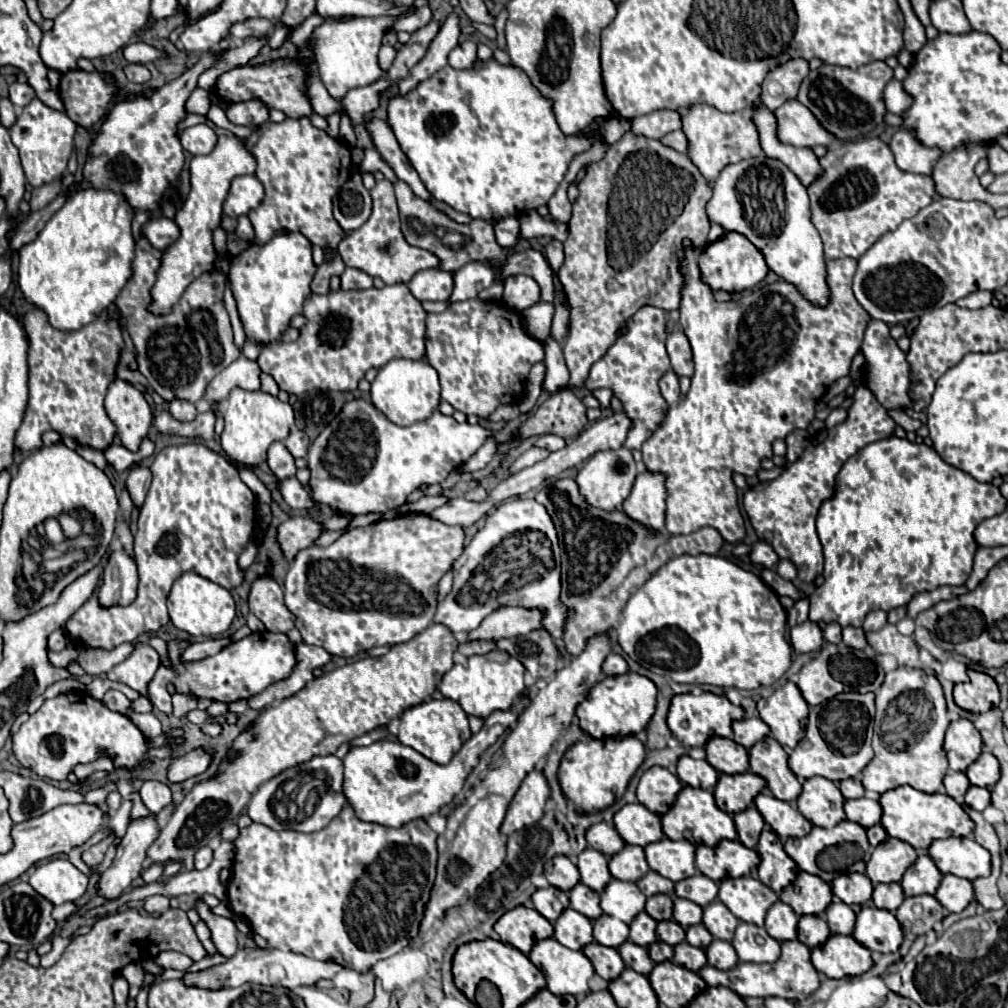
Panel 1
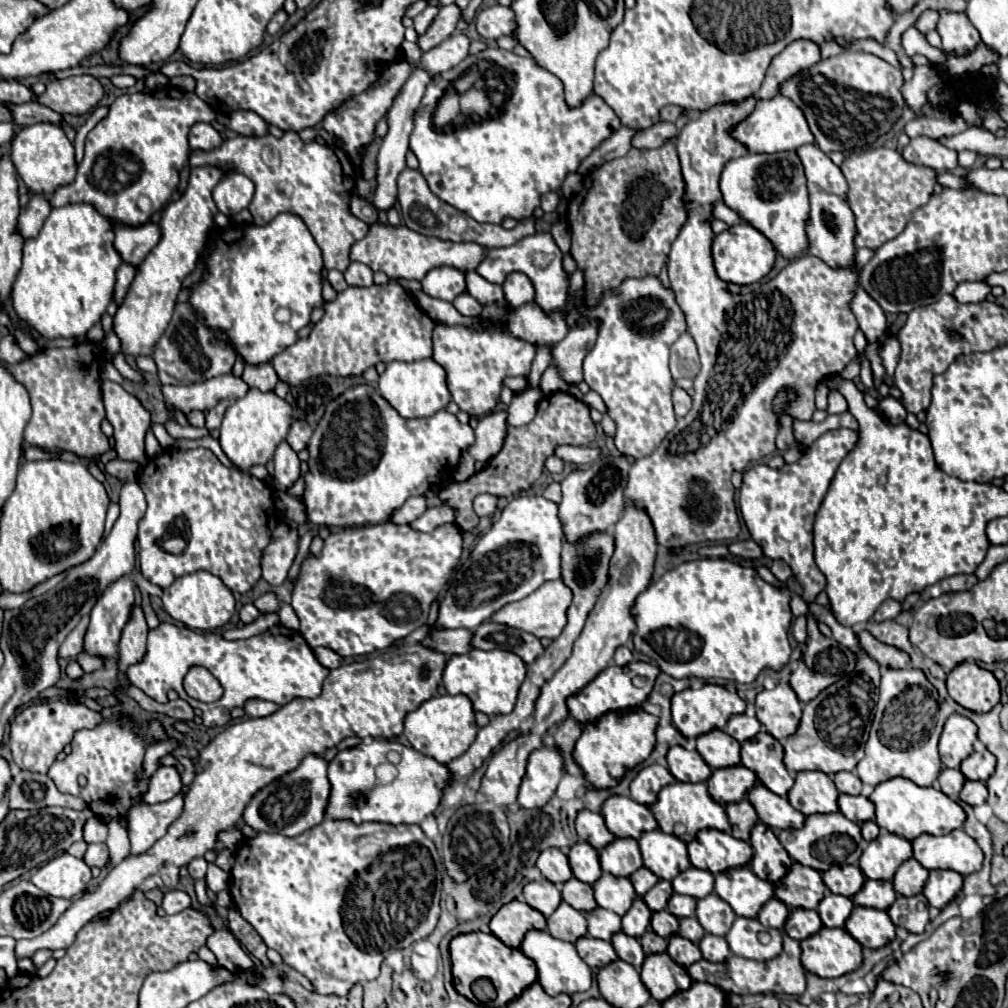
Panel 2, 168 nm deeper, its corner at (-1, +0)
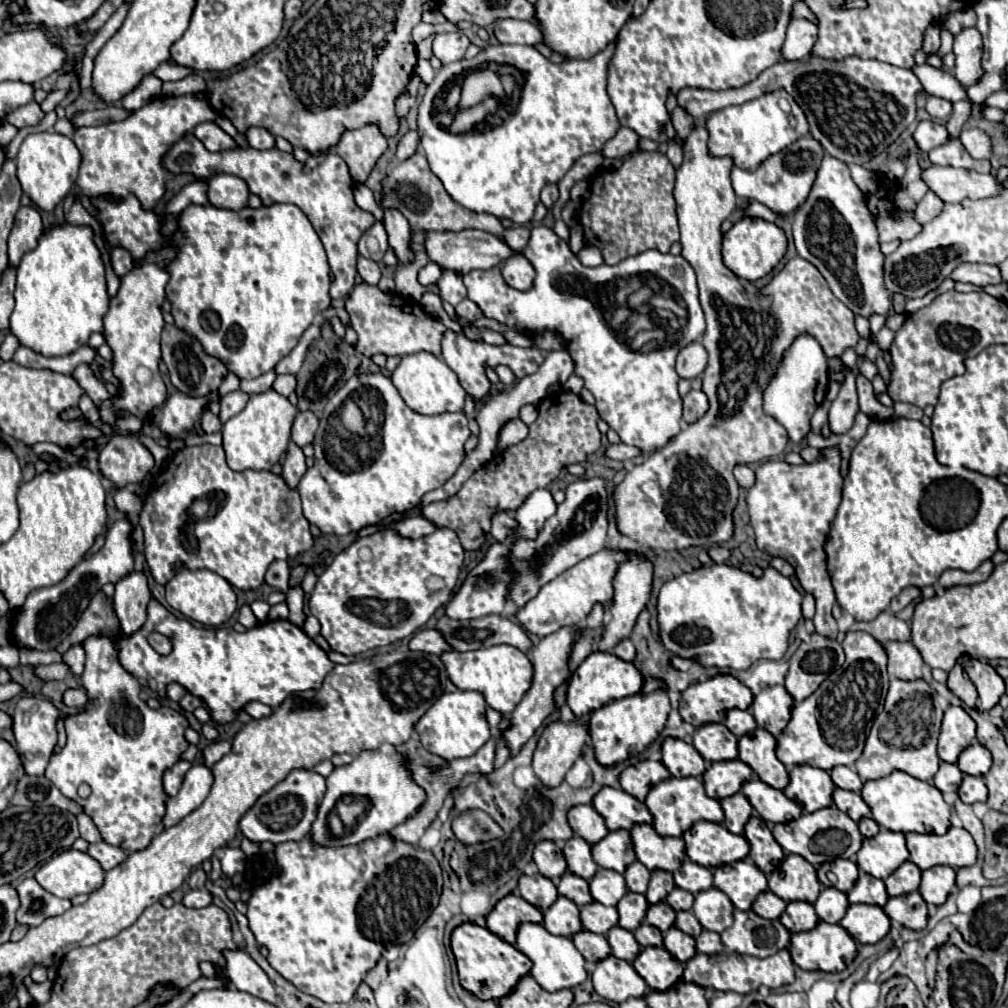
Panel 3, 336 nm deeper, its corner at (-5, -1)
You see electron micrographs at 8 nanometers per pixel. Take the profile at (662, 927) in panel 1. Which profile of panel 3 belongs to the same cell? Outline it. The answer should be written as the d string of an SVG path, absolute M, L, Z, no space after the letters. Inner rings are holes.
M666 902L650 904L646 910L646 922L650 926L656 926L660 932L666 932L670 926L674 926L674 920L676 920L676 912Z

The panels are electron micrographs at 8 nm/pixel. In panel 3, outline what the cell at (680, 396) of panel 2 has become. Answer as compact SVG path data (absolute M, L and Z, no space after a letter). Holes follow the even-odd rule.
M690 390L684 396L684 420L688 424L700 420L708 410L708 398L702 390Z

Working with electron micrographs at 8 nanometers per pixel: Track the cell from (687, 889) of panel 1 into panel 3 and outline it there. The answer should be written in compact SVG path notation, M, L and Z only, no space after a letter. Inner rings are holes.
M684 860L680 870L674 872L674 882L682 890L698 894L702 890L712 888L712 870L700 866L692 860Z

